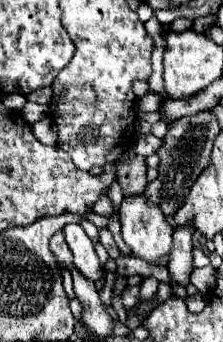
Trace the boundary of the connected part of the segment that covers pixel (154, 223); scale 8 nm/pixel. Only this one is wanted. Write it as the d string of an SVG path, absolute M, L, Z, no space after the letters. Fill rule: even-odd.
M144 194L124 196L118 216L122 238L132 248L134 256L154 262L170 252L172 226L166 222L160 206L148 204Z

